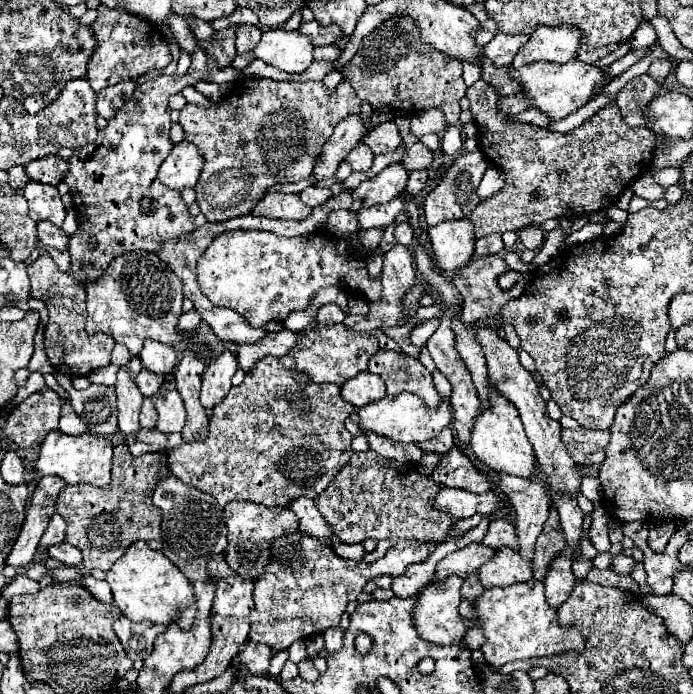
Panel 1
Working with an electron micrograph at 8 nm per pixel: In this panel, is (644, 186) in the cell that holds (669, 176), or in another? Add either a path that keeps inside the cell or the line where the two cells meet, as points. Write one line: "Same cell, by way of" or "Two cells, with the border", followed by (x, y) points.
Two cells, with the border (650, 172), (651, 177), (653, 177), (653, 179), (655, 180), (655, 183), (658, 183), (661, 187), (663, 187), (663, 189), (666, 190)

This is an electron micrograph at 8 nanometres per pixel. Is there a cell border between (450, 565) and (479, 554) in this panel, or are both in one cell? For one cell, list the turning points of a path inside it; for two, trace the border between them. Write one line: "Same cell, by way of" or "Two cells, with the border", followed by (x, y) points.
Same cell, by way of (464, 558)

